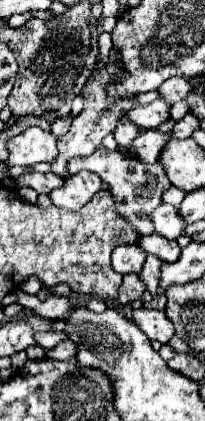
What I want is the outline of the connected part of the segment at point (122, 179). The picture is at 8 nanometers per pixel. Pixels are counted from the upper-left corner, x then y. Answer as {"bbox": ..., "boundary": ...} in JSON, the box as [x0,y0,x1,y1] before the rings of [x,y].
{"bbox":[69,146,169,236],"boundary":[[[99,146],[91,156],[75,158],[73,162],[69,162],[69,174],[77,174],[81,170],[95,172],[103,182],[109,184],[109,190],[113,192],[117,210],[135,226],[135,230],[141,236],[153,232],[149,214],[161,204],[161,194],[169,188],[169,178],[165,178],[165,172],[161,170],[159,162],[145,166],[145,162],[137,162],[133,158],[121,156],[119,150],[107,150],[107,148]]]}

